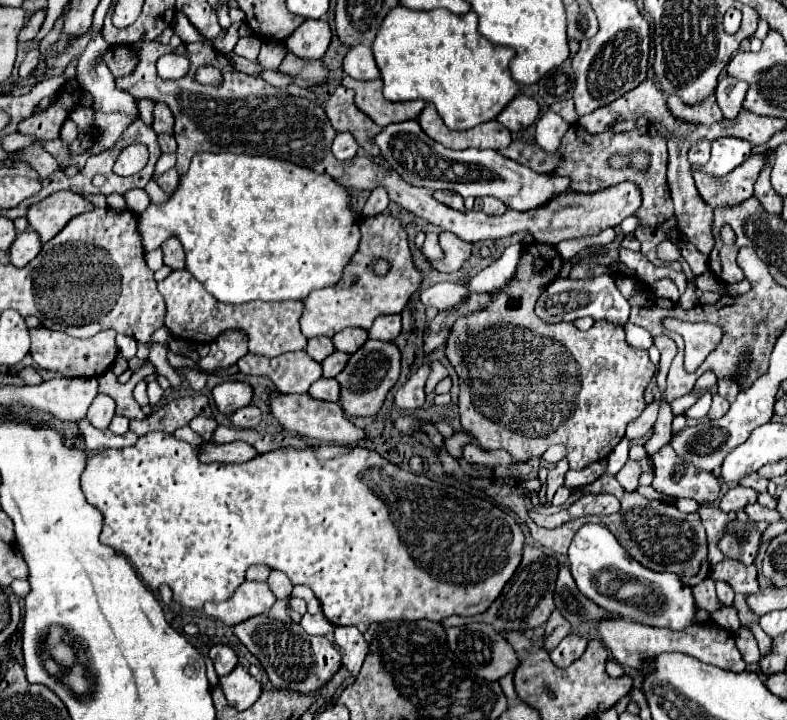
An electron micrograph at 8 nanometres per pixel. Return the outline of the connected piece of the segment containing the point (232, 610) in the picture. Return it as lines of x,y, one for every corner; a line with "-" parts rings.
245,581
243,587
239,587
229,601
207,603
207,607
203,607
203,611
209,617
215,617
215,619
223,621
225,625
233,627
239,621
267,613
275,601
277,599
271,593
267,583

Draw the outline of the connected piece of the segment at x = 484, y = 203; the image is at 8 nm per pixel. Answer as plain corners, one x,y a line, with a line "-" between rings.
477,197
475,199
475,209
483,211
487,215
501,215
501,213
505,213
507,207
495,197

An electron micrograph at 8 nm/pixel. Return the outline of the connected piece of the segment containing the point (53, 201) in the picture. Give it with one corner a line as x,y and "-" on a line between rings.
59,191
31,205
27,209
27,221
39,233
41,241
47,243
65,227
67,221
91,209
93,209
93,203
89,203
79,193

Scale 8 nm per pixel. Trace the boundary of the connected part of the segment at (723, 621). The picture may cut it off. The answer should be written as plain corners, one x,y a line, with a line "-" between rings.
734,606
723,607
723,609
715,613
710,613
709,616
717,625
731,632
736,632
741,627
737,610

